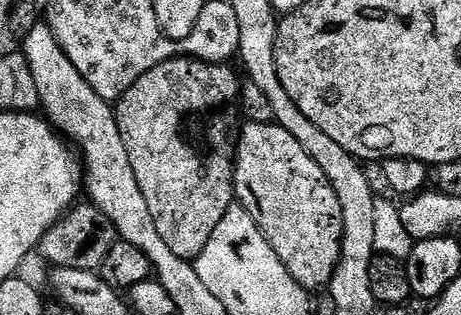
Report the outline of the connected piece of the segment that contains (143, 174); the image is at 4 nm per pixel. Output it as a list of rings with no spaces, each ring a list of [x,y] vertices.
[[[189,56],[169,58],[167,62],[161,62],[156,68],[144,72],[144,76],[140,76],[140,80],[136,80],[136,84],[132,84],[132,88],[128,88],[128,92],[124,92],[124,96],[119,98],[116,103],[114,115],[120,128],[120,136],[124,140],[124,148],[128,148],[128,164],[132,164],[132,172],[136,172],[136,184],[140,184],[140,192],[144,192],[144,201],[148,203],[148,212],[152,212],[152,220],[156,220],[156,232],[160,232],[160,240],[164,240],[164,244],[168,244],[168,248],[172,248],[172,252],[176,252],[176,256],[180,256],[181,258],[197,260],[200,256],[200,252],[204,252],[208,240],[212,240],[212,232],[216,232],[216,224],[220,224],[220,220],[224,220],[224,216],[236,202],[234,197],[234,160],[231,147],[226,147],[224,139],[217,138],[216,135],[210,134],[206,138],[207,150],[201,154],[201,152],[186,139],[185,134],[186,117],[188,117],[189,114],[194,118],[206,118],[211,114],[211,124],[218,126],[222,122],[222,109],[224,109],[225,106],[232,105],[233,102],[237,103],[239,101],[240,79],[238,80],[238,74],[232,67],[233,65],[230,64],[201,62],[200,59],[191,58]]]

